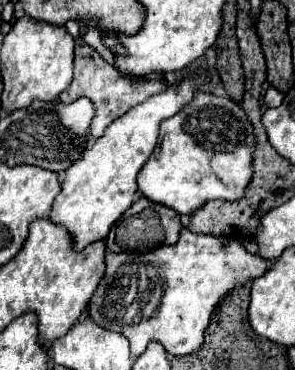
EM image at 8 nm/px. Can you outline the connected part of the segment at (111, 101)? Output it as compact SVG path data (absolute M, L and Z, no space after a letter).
M76 41L74 81L70 83L70 87L68 87L64 93L60 93L60 101L62 101L62 103L70 103L70 101L74 101L74 99L78 99L78 97L82 97L82 95L84 95L84 97L90 97L92 103L94 103L94 109L96 109L96 117L94 117L94 121L92 121L92 125L90 125L88 137L90 137L90 139L98 139L98 137L104 133L104 129L108 127L108 123L114 121L114 117L122 117L128 109L132 109L134 105L142 103L144 99L148 99L148 97L152 97L152 95L164 91L166 87L168 87L168 83L164 83L164 81L146 81L144 85L132 87L130 81L128 81L126 77L122 77L112 65L108 65L92 47L80 45L80 43Z

